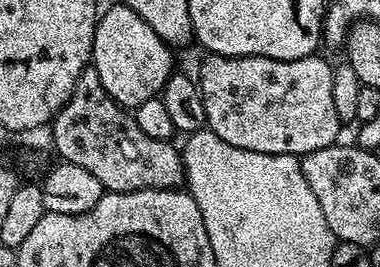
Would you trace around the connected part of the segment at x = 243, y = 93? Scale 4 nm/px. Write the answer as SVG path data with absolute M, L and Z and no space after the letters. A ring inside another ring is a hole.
M313 53L294 61L282 61L261 55L205 54L198 82L206 105L207 130L222 137L226 145L238 145L238 149L250 149L254 153L303 157L314 153L314 149L333 146L342 130L338 112L334 110L333 64L318 56Z

